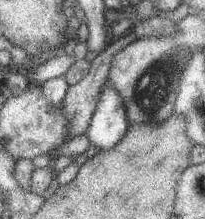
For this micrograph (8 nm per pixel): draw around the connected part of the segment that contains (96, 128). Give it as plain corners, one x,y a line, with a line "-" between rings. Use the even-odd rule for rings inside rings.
107,81
102,88
98,108
84,135
100,150
112,150
128,132
129,122
122,96

